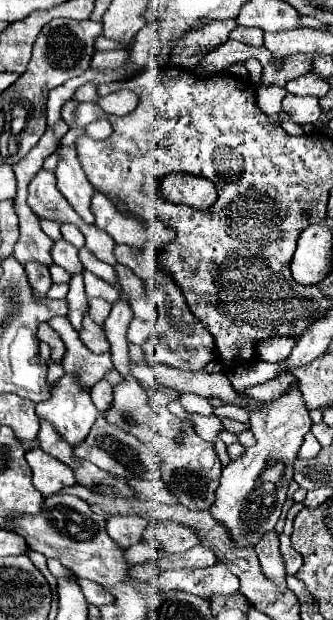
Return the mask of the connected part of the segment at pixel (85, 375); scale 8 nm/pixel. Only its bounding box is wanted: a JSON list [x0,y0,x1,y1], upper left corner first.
[49,316,113,390]

